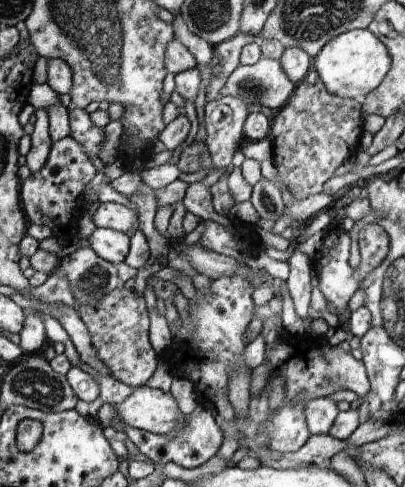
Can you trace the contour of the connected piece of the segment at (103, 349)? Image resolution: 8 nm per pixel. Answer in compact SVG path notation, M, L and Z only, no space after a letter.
M120 285L105 299L97 301L95 307L89 305L79 309L79 315L91 333L91 341L101 363L105 363L111 376L129 387L146 385L157 369L158 355L151 345L150 317L143 295Z

